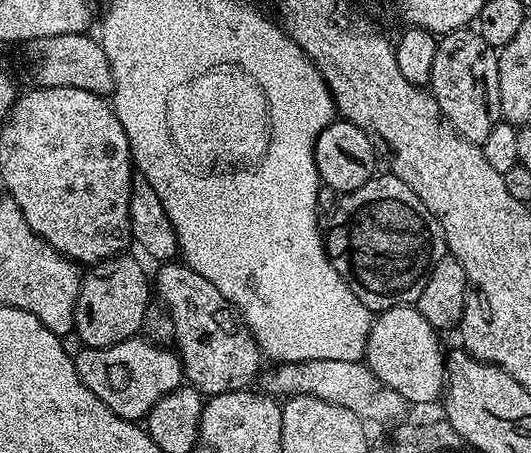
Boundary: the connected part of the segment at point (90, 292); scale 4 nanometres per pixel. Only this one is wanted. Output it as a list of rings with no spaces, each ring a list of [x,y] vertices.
[[[119,255],[100,261],[97,265],[89,266],[88,272],[83,276],[80,295],[76,299],[76,315],[74,316],[74,331],[78,332],[80,339],[86,347],[103,349],[126,341],[129,337],[139,336],[144,323],[144,311],[152,304],[152,281],[142,270],[142,265],[134,257]]]

